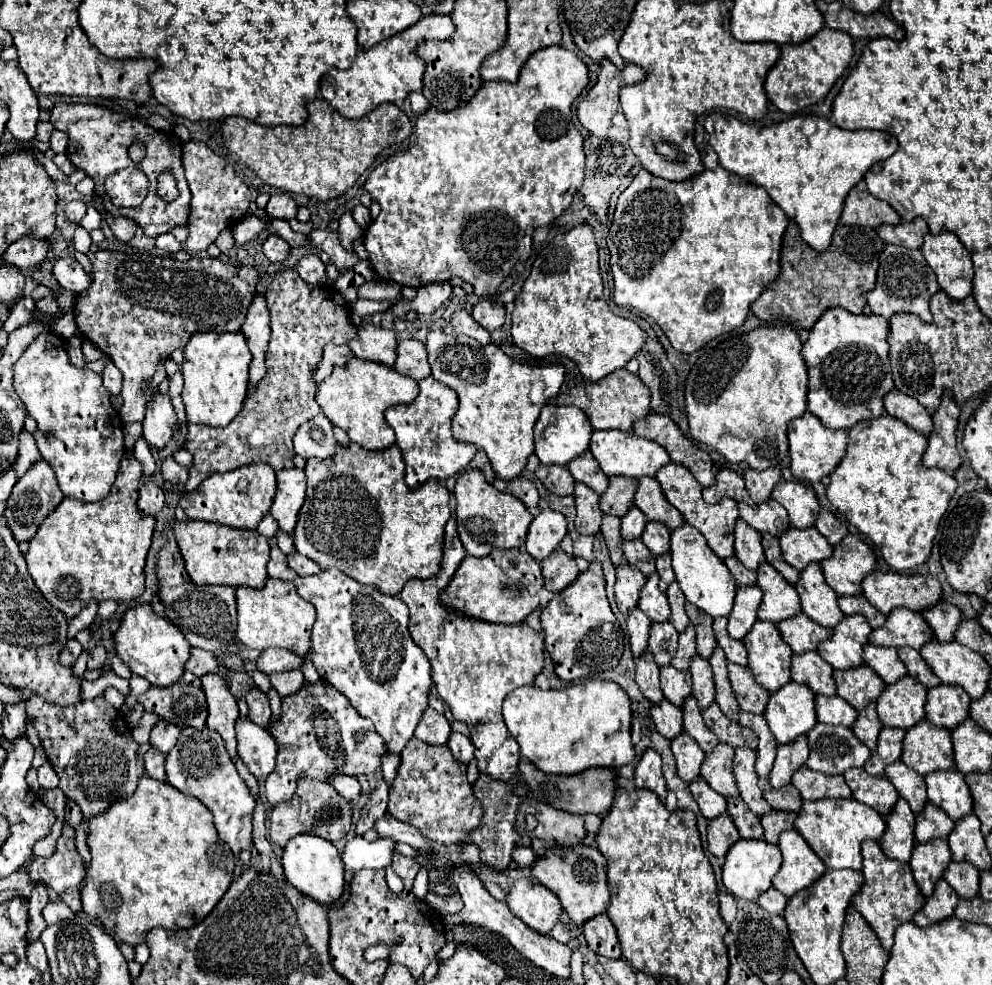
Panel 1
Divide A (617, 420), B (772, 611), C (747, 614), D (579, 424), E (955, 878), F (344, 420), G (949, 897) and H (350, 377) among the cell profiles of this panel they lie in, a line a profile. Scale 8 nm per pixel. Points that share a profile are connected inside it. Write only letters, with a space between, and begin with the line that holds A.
A
B
C
D
E
F H
G

